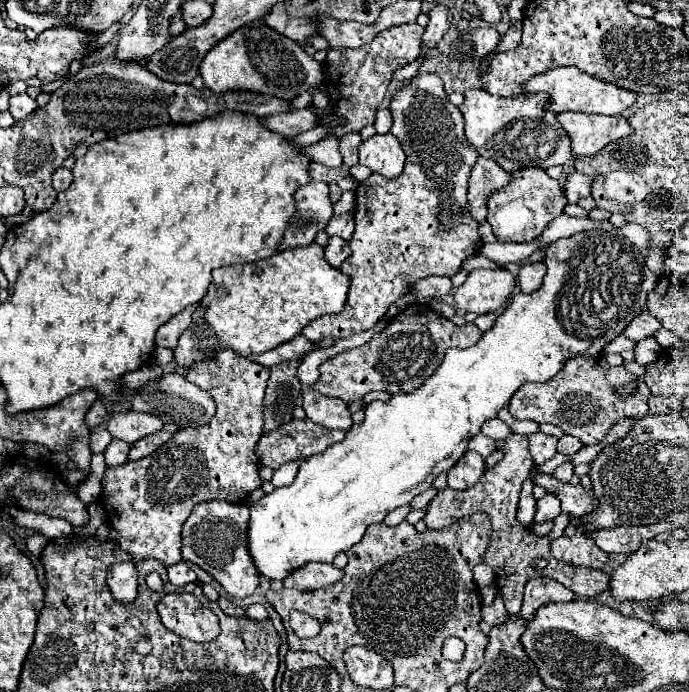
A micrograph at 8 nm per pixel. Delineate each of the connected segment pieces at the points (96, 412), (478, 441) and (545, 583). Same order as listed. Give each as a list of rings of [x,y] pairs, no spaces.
[[[97,399],[95,403],[93,403],[93,407],[89,409],[89,413],[87,413],[87,425],[93,429],[95,425],[99,425],[99,423],[103,423],[105,421],[105,417],[107,417],[107,409],[105,409],[105,405],[103,405],[103,401],[101,399]]]
[[[479,433],[479,435],[475,435],[475,439],[469,441],[469,449],[475,451],[475,453],[479,453],[481,457],[489,457],[495,451],[495,441],[489,441],[493,447],[487,447],[487,441],[489,439],[485,439],[485,435]]]
[[[535,577],[525,585],[525,595],[523,595],[523,605],[519,615],[525,621],[533,619],[533,613],[543,605],[543,603],[555,603],[555,601],[573,601],[575,593],[561,583],[555,583],[555,579],[547,577]]]

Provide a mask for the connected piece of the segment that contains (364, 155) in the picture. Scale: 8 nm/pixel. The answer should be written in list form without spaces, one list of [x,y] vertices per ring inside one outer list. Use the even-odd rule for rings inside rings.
[[[391,133],[375,135],[361,143],[359,163],[383,177],[399,177],[405,167],[405,153]]]

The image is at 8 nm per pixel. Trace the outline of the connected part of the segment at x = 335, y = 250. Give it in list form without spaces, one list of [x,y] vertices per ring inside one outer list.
[[[337,235],[329,237],[329,243],[325,247],[325,259],[333,265],[333,267],[341,267],[341,263],[351,255],[349,251],[349,243],[339,239]]]

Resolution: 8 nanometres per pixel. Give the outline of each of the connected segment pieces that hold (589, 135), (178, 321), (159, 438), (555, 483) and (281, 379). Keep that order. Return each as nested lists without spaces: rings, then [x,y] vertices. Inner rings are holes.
[[[579,111],[557,115],[563,129],[573,141],[575,155],[593,155],[607,143],[631,135],[631,125],[623,115],[587,115]]]
[[[195,305],[183,309],[183,311],[177,313],[175,317],[171,317],[167,323],[163,323],[163,325],[159,327],[159,331],[155,333],[155,345],[175,349],[179,335],[191,325],[191,315],[193,315],[193,311],[195,311]]]
[[[157,431],[157,433],[153,433],[153,435],[147,435],[147,437],[143,437],[143,439],[139,439],[139,441],[135,441],[135,443],[131,445],[129,459],[135,461],[135,459],[147,457],[147,455],[151,455],[157,447],[161,447],[163,443],[167,443],[169,439],[171,439],[171,433],[167,433],[167,431]]]
[[[533,469],[531,479],[535,485],[545,487],[549,493],[553,493],[555,497],[559,497],[561,501],[561,509],[573,517],[585,515],[589,511],[595,511],[597,507],[597,499],[593,497],[593,493],[581,485],[573,487],[571,483],[563,483],[559,479],[555,479],[549,473],[543,473],[539,469]]]
[[[301,359],[283,361],[271,367],[267,381],[267,391],[263,399],[263,433],[281,427],[293,419],[293,409],[301,393],[301,383],[297,381],[297,365]]]

